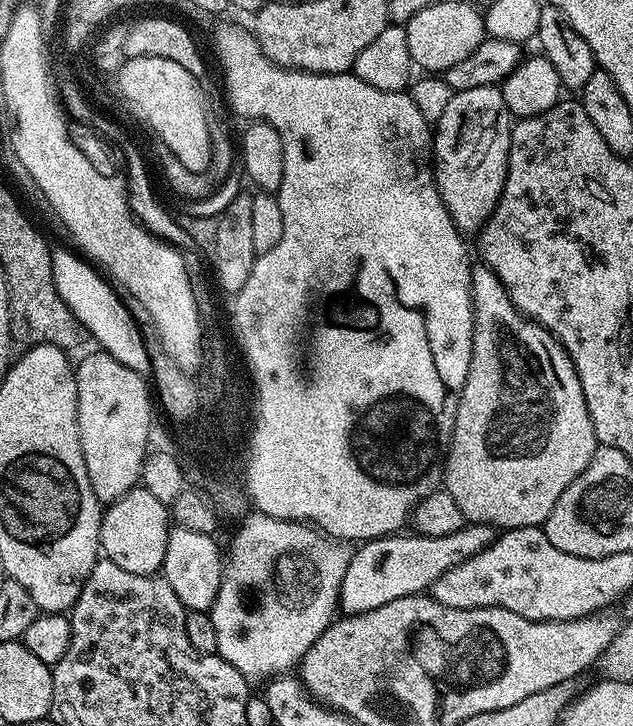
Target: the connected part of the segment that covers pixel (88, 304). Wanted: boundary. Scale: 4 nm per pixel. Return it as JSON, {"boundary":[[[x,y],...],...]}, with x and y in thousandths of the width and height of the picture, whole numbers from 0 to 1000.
{"boundary":[[[101,342],[84,343],[82,371],[87,394],[92,395],[98,413],[111,423],[117,435],[142,455],[153,475],[220,518],[232,519],[237,503],[229,474],[205,427],[175,390],[144,362]]]}

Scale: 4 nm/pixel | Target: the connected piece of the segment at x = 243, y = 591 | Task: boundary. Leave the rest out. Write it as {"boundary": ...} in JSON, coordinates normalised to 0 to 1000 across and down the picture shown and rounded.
{"boundary":[[[409,702],[390,707],[382,715],[382,725],[371,736],[362,758],[357,758],[349,803],[346,813],[330,842],[330,848],[338,858],[338,868],[343,869],[344,890],[343,902],[348,902],[354,910],[363,912],[378,927],[392,937],[395,942],[412,941],[438,930],[457,927],[466,921],[482,901],[488,898],[490,890],[501,883],[513,868],[529,853],[537,822],[537,810],[540,798],[545,795],[547,784],[556,773],[559,759],[558,751],[548,745],[526,744],[526,741],[512,737],[502,727],[483,720],[482,718],[436,715],[430,709],[420,709]]]}

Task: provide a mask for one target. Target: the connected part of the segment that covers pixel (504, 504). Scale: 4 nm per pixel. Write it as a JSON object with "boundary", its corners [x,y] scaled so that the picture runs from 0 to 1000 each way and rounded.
{"boundary":[[[752,366],[746,372],[746,437],[749,438],[749,460],[746,461],[746,492],[742,510],[736,515],[736,526],[730,532],[730,543],[720,566],[720,580],[714,594],[714,607],[708,610],[708,627],[701,635],[700,671],[724,691],[724,702],[730,702],[735,718],[749,722],[774,722],[779,729],[801,730],[806,727],[852,727],[869,713],[869,702],[875,702],[875,691],[888,686],[888,675],[932,642],[932,631],[938,631],[945,607],[938,598],[938,587],[932,581],[932,570],[926,565],[926,551],[919,543],[919,532],[913,526],[913,515],[904,503],[904,494],[891,481],[872,467],[872,461],[855,452],[844,441],[823,433],[803,409],[779,375],[768,366]]]}

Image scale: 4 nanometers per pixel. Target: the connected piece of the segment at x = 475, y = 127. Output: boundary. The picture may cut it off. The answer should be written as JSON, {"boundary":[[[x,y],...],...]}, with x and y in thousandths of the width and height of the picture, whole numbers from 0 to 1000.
{"boundary":[[[776,116],[716,127],[698,163],[687,167],[682,207],[689,259],[728,322],[757,321],[784,288],[803,238],[809,174],[790,123]]]}

